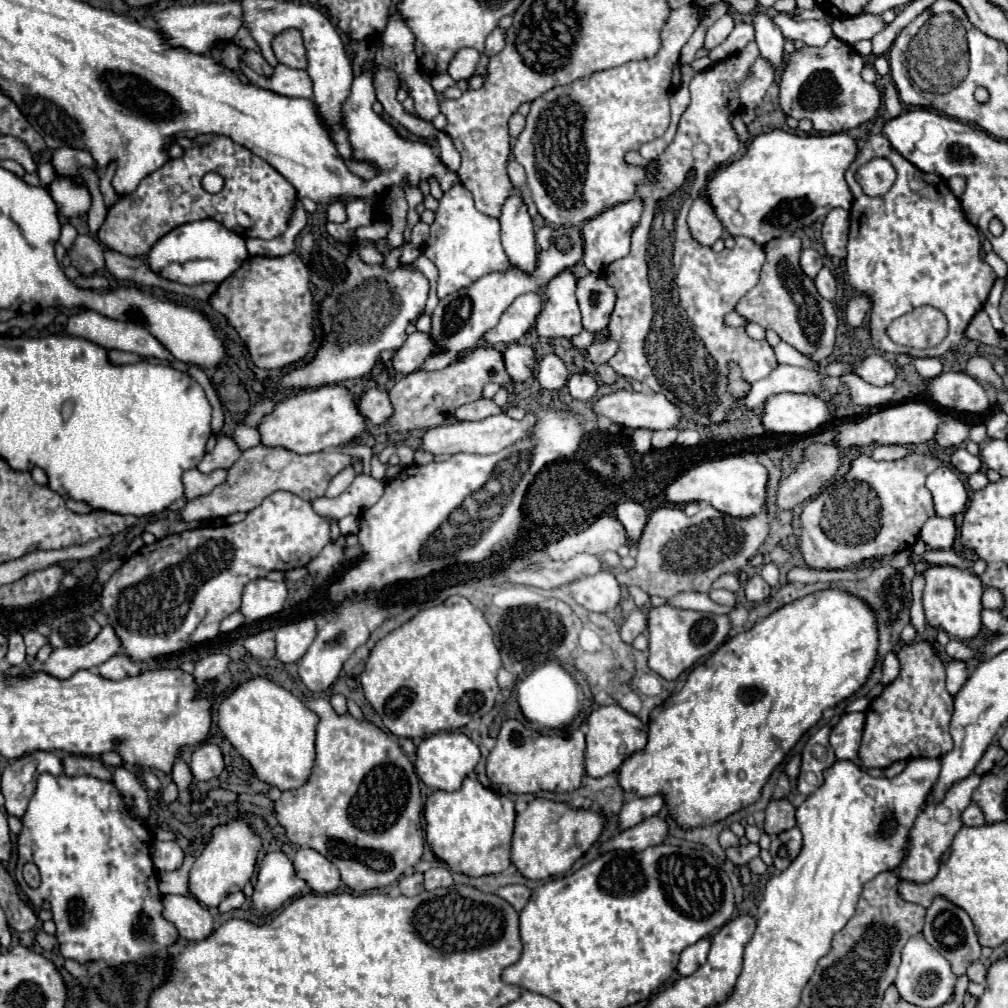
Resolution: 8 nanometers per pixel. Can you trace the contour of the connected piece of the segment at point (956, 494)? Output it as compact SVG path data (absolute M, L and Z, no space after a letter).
M940 466L934 472L930 472L926 478L926 488L932 492L936 516L952 518L954 514L966 508L966 488L952 468Z

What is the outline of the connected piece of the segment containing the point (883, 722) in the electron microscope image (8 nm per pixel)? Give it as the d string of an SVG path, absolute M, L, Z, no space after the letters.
M926 642L904 644L896 652L900 660L900 674L890 682L866 710L866 724L860 744L858 760L868 768L888 768L898 760L908 758L942 758L952 750L952 736L948 732L954 698L946 690L946 670L938 650Z

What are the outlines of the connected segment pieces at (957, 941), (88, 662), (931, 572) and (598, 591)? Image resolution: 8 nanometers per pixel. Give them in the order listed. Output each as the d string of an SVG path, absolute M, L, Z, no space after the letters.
M936 898L932 906L926 910L926 924L922 934L924 934L924 940L928 940L928 944L932 944L932 948L936 948L950 962L952 972L956 976L966 974L968 964L980 960L980 944L970 916L962 908L950 904L944 898Z
M106 624L90 644L52 650L42 670L56 678L68 678L80 668L94 668L104 664L108 658L116 656L118 652L122 652L120 638L116 636L114 628Z
M930 566L924 570L924 614L930 626L940 626L950 638L970 640L978 636L982 628L982 582L976 574L954 568L954 566Z
M606 570L574 580L568 584L568 590L578 604L592 612L606 612L610 608L616 608L620 602L620 586L614 574Z

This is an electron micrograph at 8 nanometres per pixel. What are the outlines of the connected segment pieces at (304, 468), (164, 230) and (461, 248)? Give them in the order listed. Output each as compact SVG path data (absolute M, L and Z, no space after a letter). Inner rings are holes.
M254 446L242 452L238 462L228 470L228 478L224 484L216 486L210 494L198 496L196 500L188 500L188 504L182 508L180 516L184 522L194 520L210 520L210 518L226 518L236 512L250 512L254 510L266 496L278 490L288 490L308 502L324 496L330 480L344 470L348 464L354 464L356 460L348 454L342 454L338 450L324 450L316 454L300 456L296 452L290 452L286 448L266 448L266 446Z
M202 134L192 138L192 142L194 146L186 148L180 158L168 160L162 168L148 174L132 194L118 198L118 202L108 210L108 216L96 234L98 242L102 242L108 250L120 252L124 256L146 256L150 248L176 226L206 218L222 222L228 230L238 230L242 238L276 238L284 232L298 196L294 186L276 168L272 168L266 160L252 154L244 146L238 146L228 136ZM206 172L218 172L224 178L224 188L218 194L208 194L202 188L202 176Z
M462 186L444 192L436 220L430 226L430 238L422 250L438 268L438 298L444 298L460 288L474 284L478 278L492 272L508 272L510 262L500 244L500 222L476 210L472 194Z

